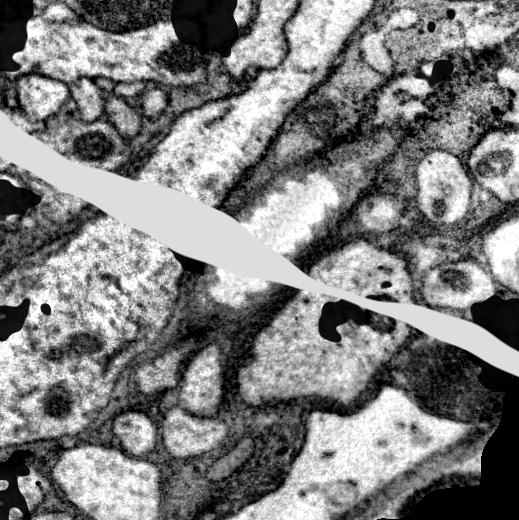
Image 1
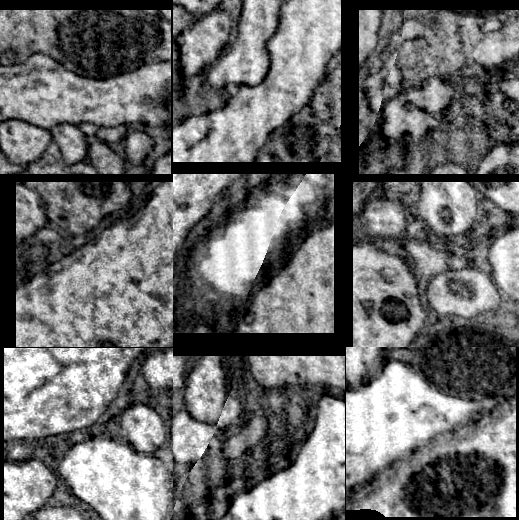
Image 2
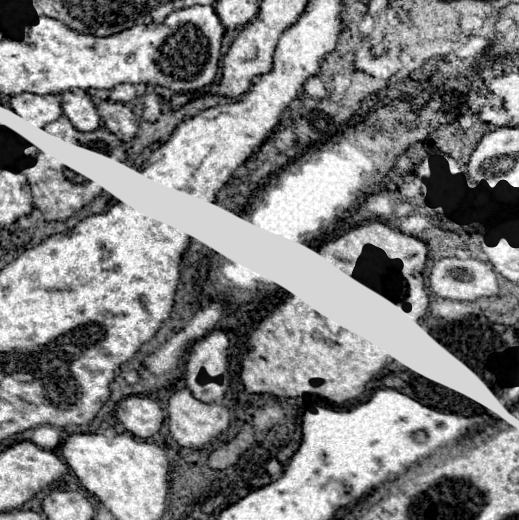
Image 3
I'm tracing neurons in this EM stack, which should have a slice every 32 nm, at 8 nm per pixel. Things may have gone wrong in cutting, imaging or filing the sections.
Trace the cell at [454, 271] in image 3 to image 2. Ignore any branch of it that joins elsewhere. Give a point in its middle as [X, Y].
[464, 293]

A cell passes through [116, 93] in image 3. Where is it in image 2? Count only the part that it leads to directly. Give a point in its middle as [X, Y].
[109, 135]

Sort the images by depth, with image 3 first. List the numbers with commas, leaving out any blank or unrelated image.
3, 1, 2

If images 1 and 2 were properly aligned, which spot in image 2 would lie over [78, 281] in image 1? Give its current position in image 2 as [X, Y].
[97, 287]

